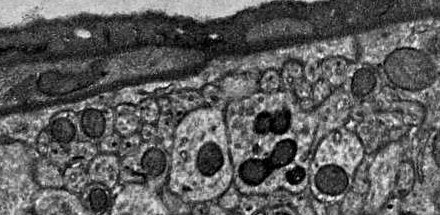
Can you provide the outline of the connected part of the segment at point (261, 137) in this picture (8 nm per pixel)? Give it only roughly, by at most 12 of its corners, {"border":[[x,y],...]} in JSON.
{"border":[[342,87],[311,111],[283,88],[224,110],[241,195],[309,187],[345,126]]}

